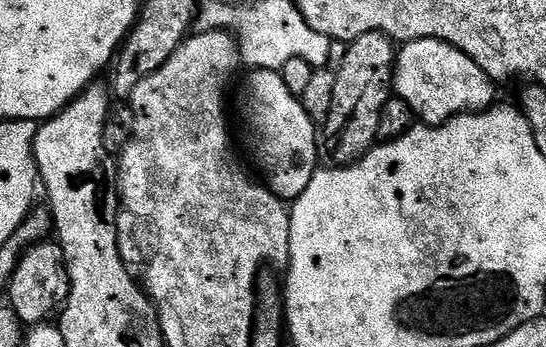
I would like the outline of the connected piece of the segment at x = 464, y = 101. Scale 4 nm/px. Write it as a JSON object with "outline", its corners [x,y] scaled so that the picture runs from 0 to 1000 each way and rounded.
{"outline":[[[747,115],[729,138],[729,182],[722,187],[720,262],[725,268],[727,285],[747,294],[747,305],[755,305],[760,337],[775,360],[804,369],[806,360],[819,357],[830,334],[888,323],[907,297],[905,254],[908,254],[907,233],[897,231],[894,213],[886,213],[886,202],[879,202],[879,190],[872,190],[872,179],[864,179],[864,167],[857,167],[857,156],[835,144],[835,133],[828,133],[821,121]]]}

